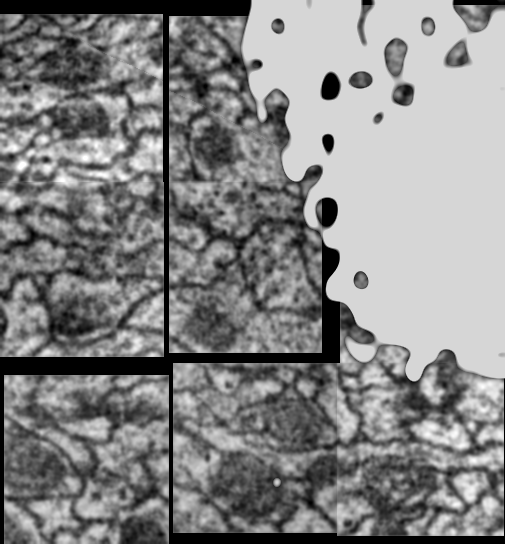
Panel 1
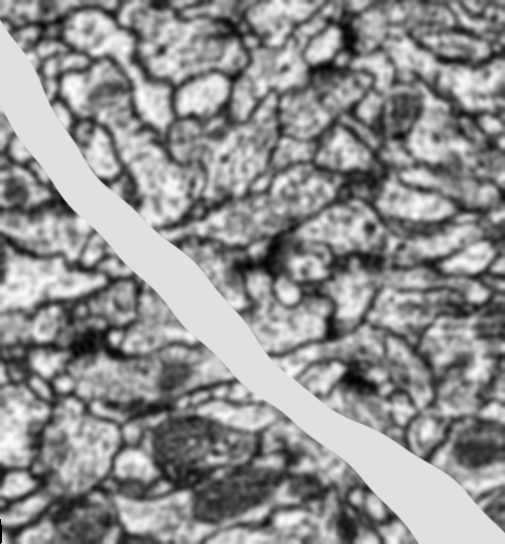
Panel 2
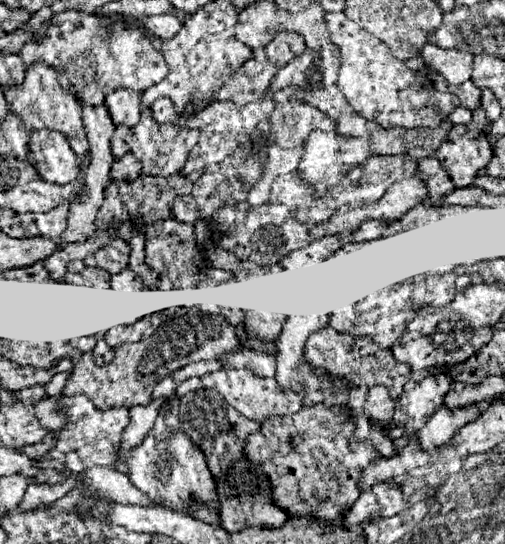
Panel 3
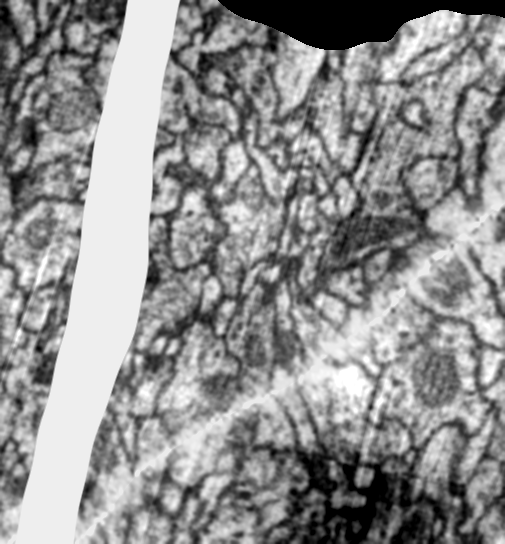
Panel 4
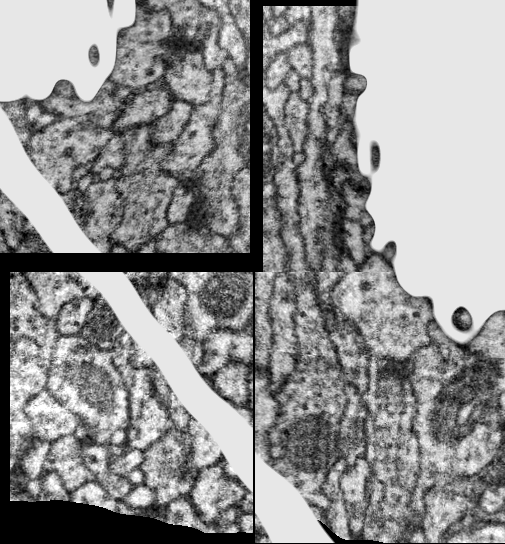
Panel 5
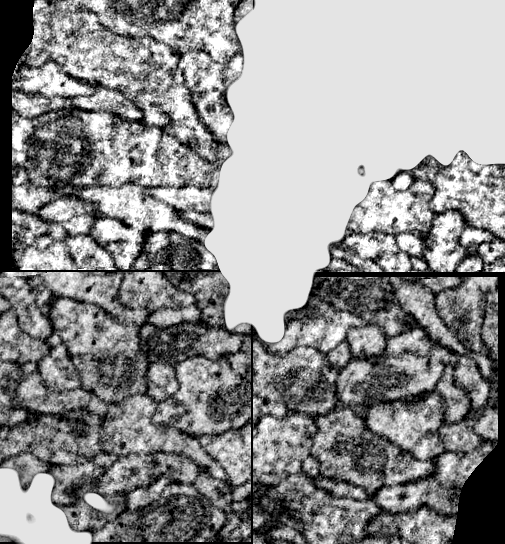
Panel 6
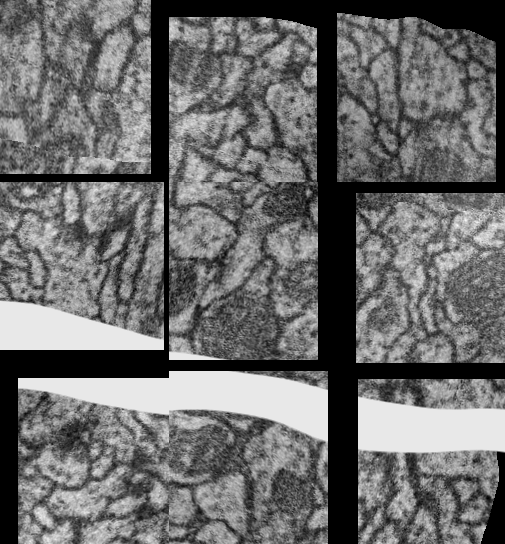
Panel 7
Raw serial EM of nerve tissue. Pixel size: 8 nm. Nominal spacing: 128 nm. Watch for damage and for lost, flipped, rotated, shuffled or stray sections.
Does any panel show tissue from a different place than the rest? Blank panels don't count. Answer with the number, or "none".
none

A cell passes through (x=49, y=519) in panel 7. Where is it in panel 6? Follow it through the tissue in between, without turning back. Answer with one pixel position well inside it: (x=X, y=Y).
(x=470, y=235)

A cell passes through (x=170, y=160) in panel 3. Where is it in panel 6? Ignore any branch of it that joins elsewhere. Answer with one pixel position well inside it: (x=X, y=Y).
(x=339, y=356)

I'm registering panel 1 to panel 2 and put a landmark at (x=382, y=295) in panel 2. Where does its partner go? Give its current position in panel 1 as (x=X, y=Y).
(x=118, y=295)

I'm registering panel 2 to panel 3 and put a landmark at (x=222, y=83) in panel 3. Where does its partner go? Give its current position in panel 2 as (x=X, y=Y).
(x=290, y=116)

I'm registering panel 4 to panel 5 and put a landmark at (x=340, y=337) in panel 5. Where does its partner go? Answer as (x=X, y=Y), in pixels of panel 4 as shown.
(x=313, y=436)

